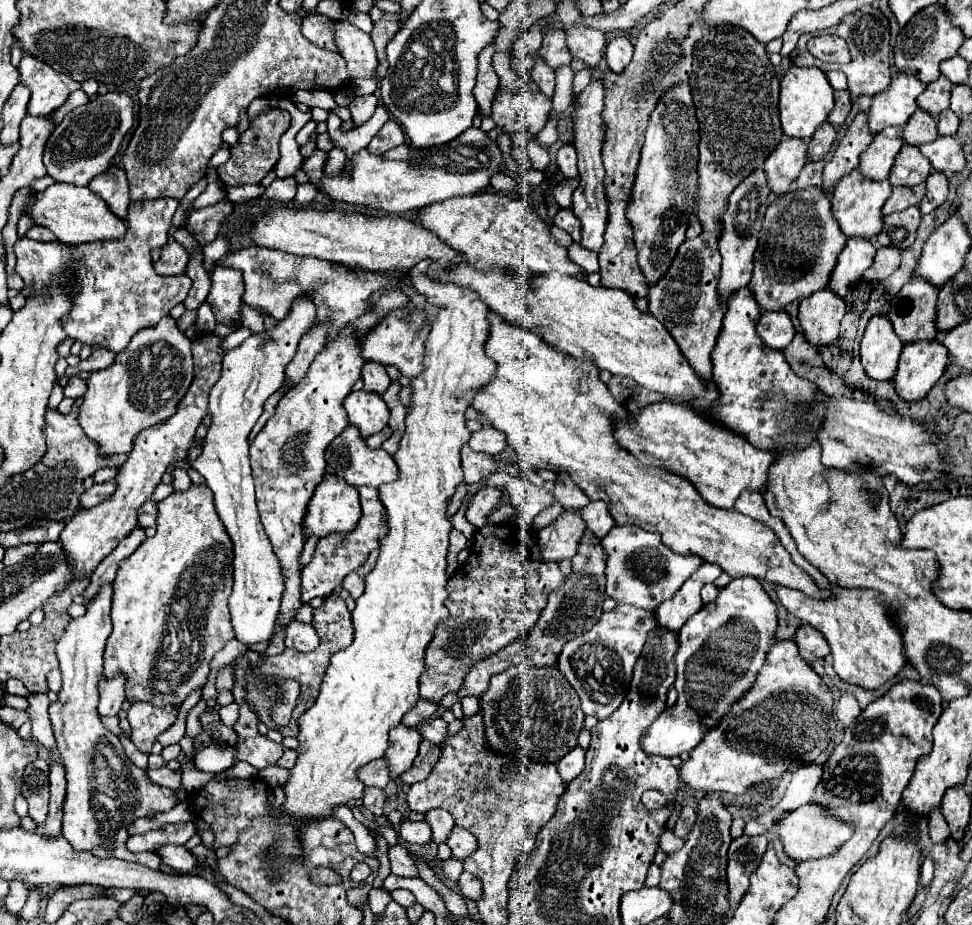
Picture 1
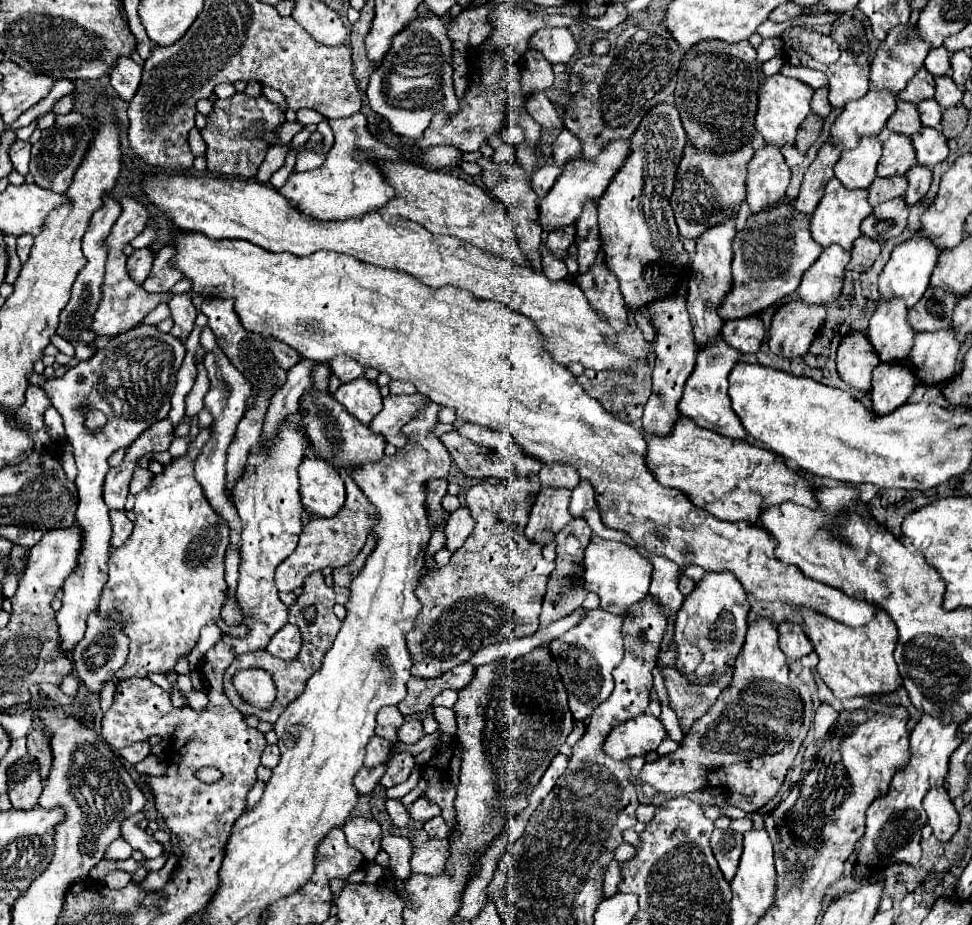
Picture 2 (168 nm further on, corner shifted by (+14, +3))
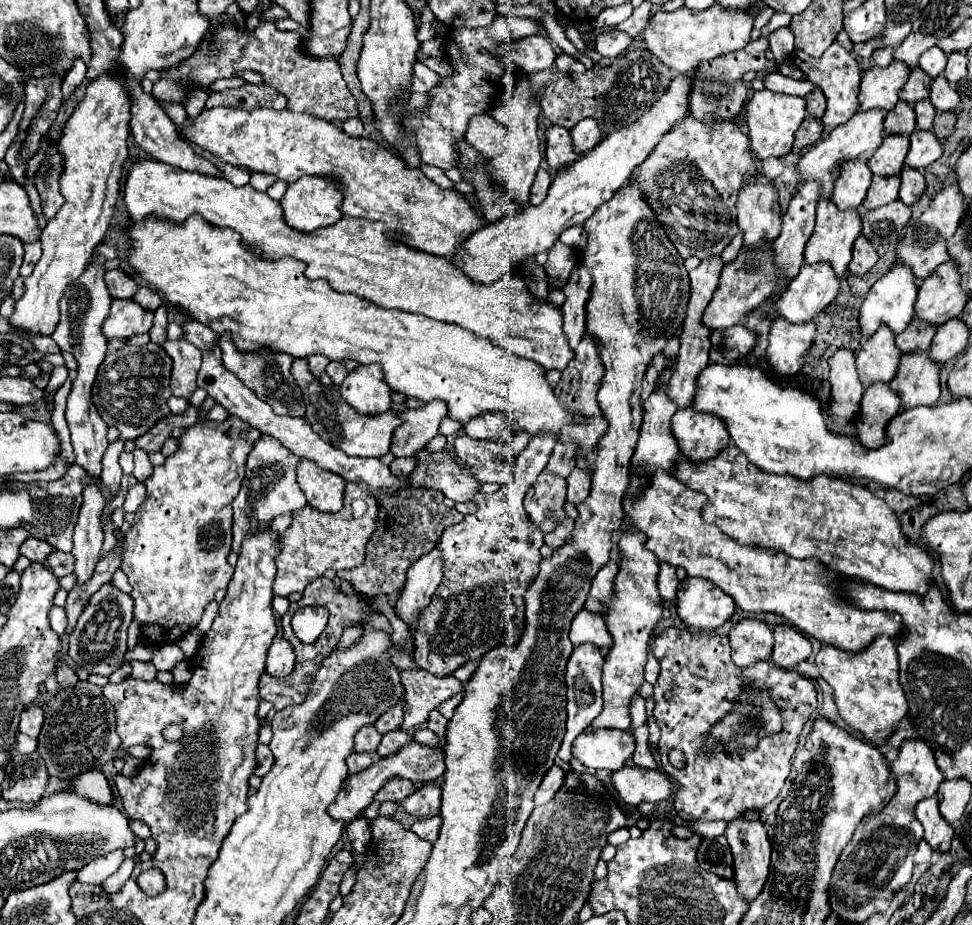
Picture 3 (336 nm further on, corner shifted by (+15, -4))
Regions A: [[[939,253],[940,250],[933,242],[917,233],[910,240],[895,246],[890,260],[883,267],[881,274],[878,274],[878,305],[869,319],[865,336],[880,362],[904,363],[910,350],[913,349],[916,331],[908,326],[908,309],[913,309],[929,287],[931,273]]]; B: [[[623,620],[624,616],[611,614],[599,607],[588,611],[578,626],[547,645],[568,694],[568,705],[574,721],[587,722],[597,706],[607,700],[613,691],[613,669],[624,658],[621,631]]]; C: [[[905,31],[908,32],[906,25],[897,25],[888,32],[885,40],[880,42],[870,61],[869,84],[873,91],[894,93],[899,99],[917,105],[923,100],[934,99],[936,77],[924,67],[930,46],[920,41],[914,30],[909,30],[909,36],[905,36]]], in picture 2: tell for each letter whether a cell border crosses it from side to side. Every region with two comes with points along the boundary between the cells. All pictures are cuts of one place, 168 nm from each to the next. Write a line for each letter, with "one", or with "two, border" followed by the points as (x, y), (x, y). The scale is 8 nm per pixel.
A: two, border (878, 303), (899, 298), (904, 302), (907, 309)
B: one
C: two, border (923, 67), (910, 78), (897, 94)

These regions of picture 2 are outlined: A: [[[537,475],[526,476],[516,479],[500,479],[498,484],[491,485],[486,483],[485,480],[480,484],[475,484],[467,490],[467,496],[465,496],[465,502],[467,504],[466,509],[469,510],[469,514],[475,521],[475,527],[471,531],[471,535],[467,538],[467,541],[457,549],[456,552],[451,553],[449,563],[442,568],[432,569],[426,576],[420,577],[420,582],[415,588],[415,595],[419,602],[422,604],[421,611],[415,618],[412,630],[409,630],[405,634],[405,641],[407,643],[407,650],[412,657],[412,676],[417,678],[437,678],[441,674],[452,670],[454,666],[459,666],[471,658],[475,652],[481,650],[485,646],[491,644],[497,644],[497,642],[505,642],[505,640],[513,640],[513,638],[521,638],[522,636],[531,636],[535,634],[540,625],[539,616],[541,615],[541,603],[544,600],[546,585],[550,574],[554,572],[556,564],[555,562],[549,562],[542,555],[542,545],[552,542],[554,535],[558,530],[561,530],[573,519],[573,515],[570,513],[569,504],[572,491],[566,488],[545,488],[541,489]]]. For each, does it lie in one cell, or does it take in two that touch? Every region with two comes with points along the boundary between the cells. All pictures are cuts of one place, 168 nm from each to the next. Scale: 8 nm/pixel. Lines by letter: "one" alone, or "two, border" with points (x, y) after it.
A: two, border (542, 489), (535, 496), (523, 530), (524, 534), (531, 541), (541, 545)

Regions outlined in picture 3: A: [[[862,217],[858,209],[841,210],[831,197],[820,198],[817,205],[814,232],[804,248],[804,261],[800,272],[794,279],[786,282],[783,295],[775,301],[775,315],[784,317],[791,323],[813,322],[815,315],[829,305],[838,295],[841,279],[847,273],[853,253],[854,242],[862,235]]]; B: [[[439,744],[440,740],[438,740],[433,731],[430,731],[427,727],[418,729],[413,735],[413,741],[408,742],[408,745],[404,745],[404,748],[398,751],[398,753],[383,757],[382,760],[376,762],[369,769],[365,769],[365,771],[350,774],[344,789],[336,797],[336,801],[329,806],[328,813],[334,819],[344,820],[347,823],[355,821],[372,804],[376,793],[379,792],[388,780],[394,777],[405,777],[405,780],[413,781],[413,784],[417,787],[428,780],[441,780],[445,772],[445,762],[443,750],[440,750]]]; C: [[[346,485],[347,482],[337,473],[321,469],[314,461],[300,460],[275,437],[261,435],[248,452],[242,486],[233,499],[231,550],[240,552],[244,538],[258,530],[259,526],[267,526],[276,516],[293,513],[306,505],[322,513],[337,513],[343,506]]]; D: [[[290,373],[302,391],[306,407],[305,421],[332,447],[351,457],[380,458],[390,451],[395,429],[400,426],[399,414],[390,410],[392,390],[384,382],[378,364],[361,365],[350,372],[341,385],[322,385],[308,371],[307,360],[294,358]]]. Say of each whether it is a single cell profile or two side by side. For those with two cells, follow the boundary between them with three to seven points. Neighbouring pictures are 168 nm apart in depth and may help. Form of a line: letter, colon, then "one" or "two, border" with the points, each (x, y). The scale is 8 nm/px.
A: two, border (805, 262), (812, 264), (824, 260), (832, 267), (835, 274), (841, 278)
B: two, border (413, 740), (429, 747), (438, 748)
C: two, border (301, 460), (296, 467), (296, 481), (307, 504)
D: two, border (339, 386), (338, 392), (340, 396), (360, 414), (379, 415), (389, 410)

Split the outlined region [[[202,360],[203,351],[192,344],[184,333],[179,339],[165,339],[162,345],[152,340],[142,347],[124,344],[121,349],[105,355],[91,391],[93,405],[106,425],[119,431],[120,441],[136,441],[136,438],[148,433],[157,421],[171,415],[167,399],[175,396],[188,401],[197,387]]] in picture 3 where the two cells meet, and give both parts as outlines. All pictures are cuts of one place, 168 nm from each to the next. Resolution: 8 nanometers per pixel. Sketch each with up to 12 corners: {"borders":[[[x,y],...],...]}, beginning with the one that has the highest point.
{"borders":[[[184,333],[161,347],[173,362],[171,393],[188,401],[203,351]],[[152,340],[105,355],[91,399],[123,443],[171,415]]]}

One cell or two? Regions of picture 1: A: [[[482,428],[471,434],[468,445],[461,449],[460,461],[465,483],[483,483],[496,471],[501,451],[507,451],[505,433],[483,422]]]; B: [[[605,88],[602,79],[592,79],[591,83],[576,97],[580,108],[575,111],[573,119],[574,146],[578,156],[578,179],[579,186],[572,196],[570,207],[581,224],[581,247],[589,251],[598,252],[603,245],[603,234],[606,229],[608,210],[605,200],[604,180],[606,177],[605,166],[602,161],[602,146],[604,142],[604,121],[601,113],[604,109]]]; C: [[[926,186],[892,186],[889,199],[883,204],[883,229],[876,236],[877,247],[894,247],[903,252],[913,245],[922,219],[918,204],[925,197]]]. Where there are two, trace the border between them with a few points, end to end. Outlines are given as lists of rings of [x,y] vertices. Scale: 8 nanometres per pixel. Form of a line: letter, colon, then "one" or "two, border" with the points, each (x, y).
A: two, border (468, 445), (472, 450), (493, 454), (498, 457)
B: one
C: two, border (917, 206), (912, 205), (903, 210), (890, 212), (884, 216)

